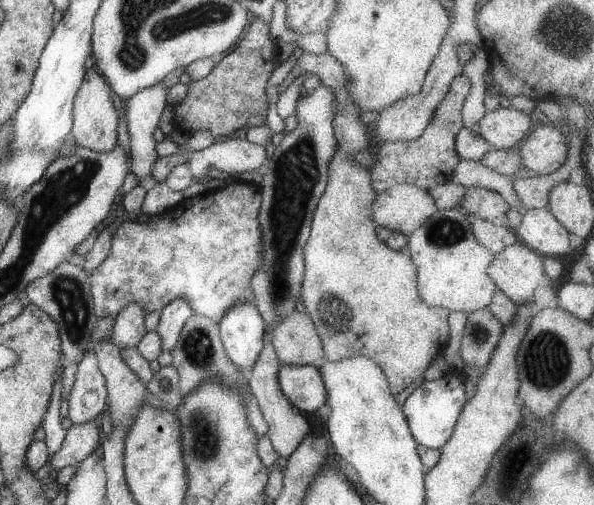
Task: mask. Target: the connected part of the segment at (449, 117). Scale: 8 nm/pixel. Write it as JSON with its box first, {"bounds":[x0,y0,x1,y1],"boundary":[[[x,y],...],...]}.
{"bounds":[370,73,470,194],"boundary":[[[460,73],[451,81],[446,95],[417,138],[381,143],[374,165],[370,167],[371,186],[376,194],[396,184],[412,184],[428,191],[435,185],[449,181],[454,166],[460,160],[455,150],[455,133],[463,126],[461,107],[470,86],[469,79]]]}

